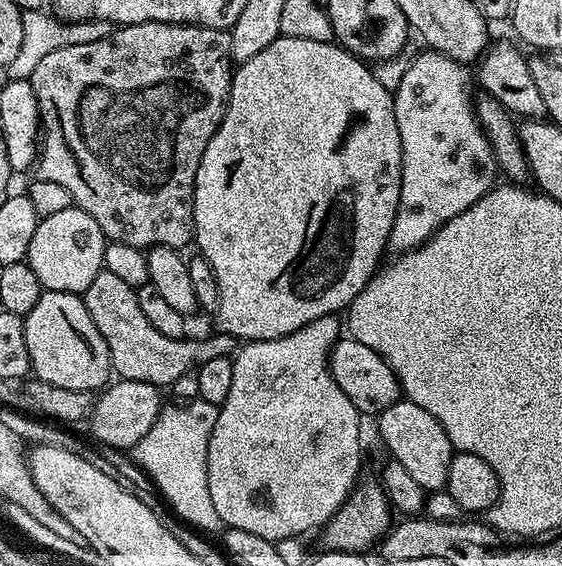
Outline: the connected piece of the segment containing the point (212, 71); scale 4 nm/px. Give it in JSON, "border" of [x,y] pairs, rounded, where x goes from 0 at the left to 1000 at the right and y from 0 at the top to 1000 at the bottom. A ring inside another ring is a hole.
{"border":[[[230,41],[205,53],[164,65],[158,76],[121,76],[116,83],[100,83],[85,90],[64,111],[53,131],[60,171],[68,178],[75,219],[75,265],[60,302],[82,320],[103,320],[103,327],[125,341],[130,360],[144,366],[181,405],[187,424],[201,429],[222,429],[251,440],[265,436],[310,436],[327,440],[345,422],[342,398],[342,343],[349,332],[352,292],[374,242],[388,228],[395,207],[406,191],[406,166],[413,155],[416,110],[411,97],[411,65],[404,53],[388,48],[352,48],[324,41]]]}

